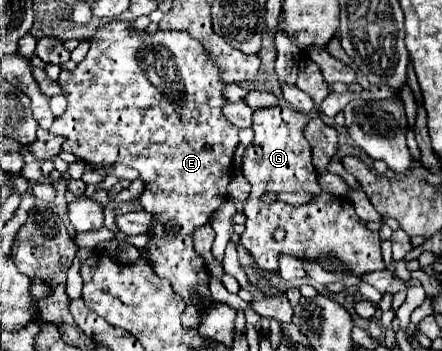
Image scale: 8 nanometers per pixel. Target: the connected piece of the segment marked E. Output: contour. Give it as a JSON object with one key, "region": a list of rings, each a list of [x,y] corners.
{"region":[[[111,21],[107,23],[105,27],[101,27],[95,37],[91,39],[91,47],[89,47],[89,53],[87,57],[73,69],[73,71],[61,71],[61,75],[57,77],[57,83],[59,87],[63,89],[63,95],[67,97],[67,109],[61,117],[57,117],[51,125],[51,133],[59,133],[65,137],[65,143],[63,143],[63,151],[69,151],[73,153],[77,159],[85,161],[87,165],[93,165],[93,167],[109,167],[109,165],[115,165],[115,163],[123,163],[127,167],[133,167],[141,173],[141,179],[145,183],[145,189],[139,197],[139,205],[143,207],[143,211],[151,213],[153,215],[153,223],[151,223],[151,229],[149,229],[149,235],[151,235],[151,241],[147,243],[147,247],[141,251],[143,259],[153,267],[153,271],[159,275],[159,277],[165,277],[173,291],[183,297],[185,301],[185,313],[181,317],[181,325],[185,329],[199,329],[201,325],[201,309],[197,307],[195,303],[195,297],[201,301],[201,303],[217,303],[213,297],[211,297],[211,291],[209,291],[209,273],[205,271],[207,269],[207,259],[201,257],[195,247],[193,247],[193,231],[201,225],[207,225],[211,221],[211,215],[219,209],[219,205],[223,201],[227,201],[227,185],[231,181],[231,165],[233,165],[233,155],[235,155],[235,149],[237,149],[237,143],[239,143],[239,129],[221,113],[221,107],[227,103],[225,97],[221,95],[221,89],[225,87],[219,79],[221,71],[215,67],[213,59],[205,53],[205,49],[201,47],[199,41],[195,41],[189,33],[183,33],[183,31],[155,31],[155,33],[145,33],[145,31],[131,31],[129,29],[129,23],[127,21]]]}

